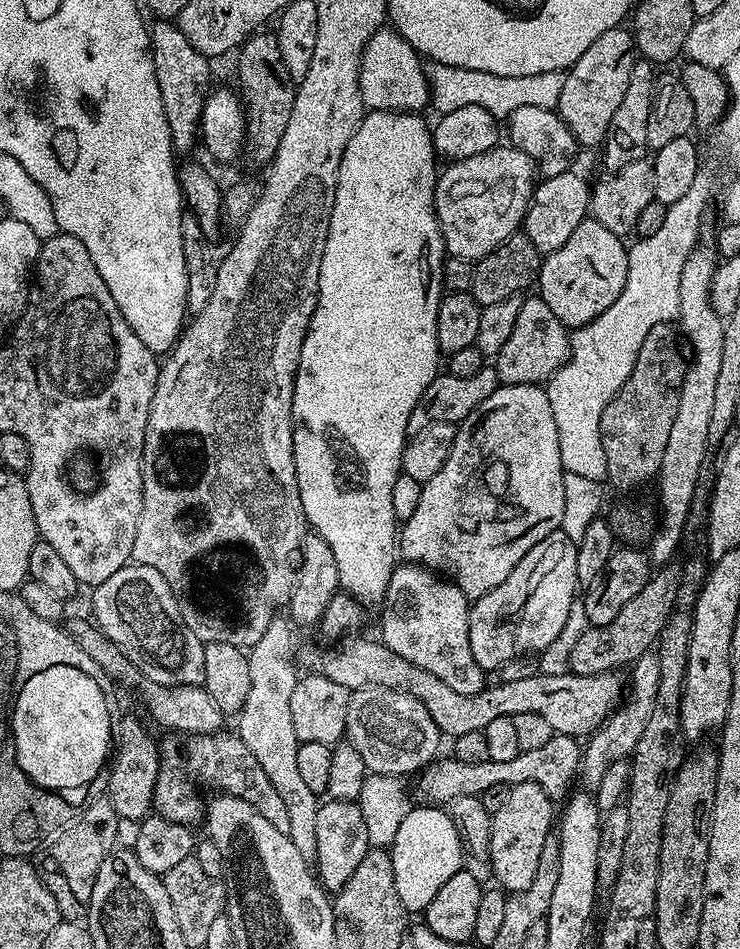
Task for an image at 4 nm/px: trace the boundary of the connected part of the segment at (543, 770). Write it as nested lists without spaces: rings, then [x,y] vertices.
[[[554,734],[550,742],[545,742],[535,750],[520,751],[518,758],[511,762],[458,762],[454,758],[437,759],[428,765],[415,777],[416,792],[421,796],[423,803],[428,806],[447,806],[454,798],[480,796],[490,786],[495,784],[514,785],[522,782],[534,782],[546,790],[546,794],[553,798],[567,797],[580,771],[582,759],[582,744],[577,737]]]

